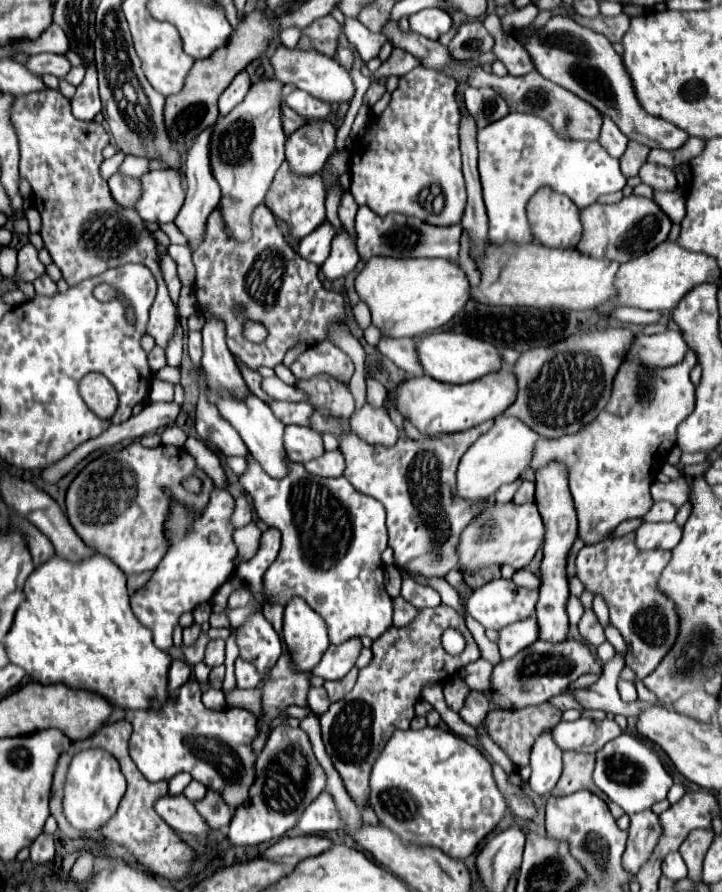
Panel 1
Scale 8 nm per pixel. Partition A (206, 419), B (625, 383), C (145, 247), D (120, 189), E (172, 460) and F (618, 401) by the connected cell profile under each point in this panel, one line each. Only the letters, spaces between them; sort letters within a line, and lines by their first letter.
A
B F
C
D
E

